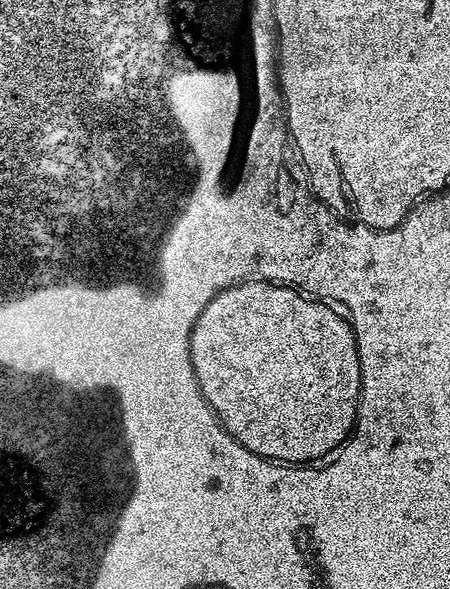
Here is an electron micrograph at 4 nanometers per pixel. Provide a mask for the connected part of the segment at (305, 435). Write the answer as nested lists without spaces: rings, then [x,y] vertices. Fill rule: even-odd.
[[[254,279],[246,280],[244,284],[252,288],[252,344],[244,334],[248,346],[244,346],[244,354],[236,356],[234,370],[202,372],[202,382],[198,382],[200,395],[224,429],[243,448],[263,460],[291,466],[323,461],[337,451],[356,427],[360,359],[352,325],[335,312],[337,309],[331,303],[309,298],[287,284]]]

